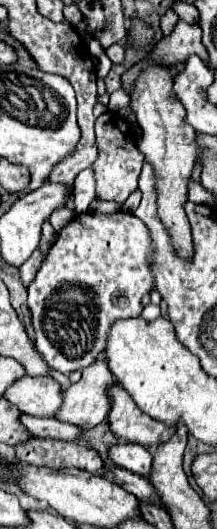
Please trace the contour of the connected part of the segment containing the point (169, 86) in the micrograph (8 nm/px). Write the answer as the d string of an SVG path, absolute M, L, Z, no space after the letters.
M147 66L141 70L139 78L133 84L131 90L131 104L123 110L125 116L129 112L135 112L137 124L141 126L141 140L137 144L139 152L143 154L145 162L151 164L155 172L155 190L157 190L157 214L167 228L171 236L171 244L175 254L179 258L189 260L193 256L193 236L191 236L191 224L185 214L185 202L187 202L187 188L189 188L189 176L197 162L199 146L195 144L195 130L183 122L183 104L179 98L175 98L173 92L173 72L167 66Z

